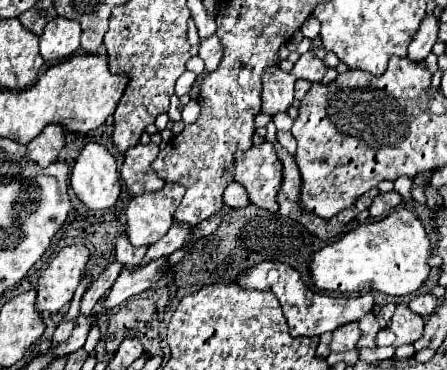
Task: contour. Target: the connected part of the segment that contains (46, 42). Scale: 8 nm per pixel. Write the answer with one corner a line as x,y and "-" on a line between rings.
54,17
40,35
40,55
44,61
62,61
80,47
80,25
74,19

